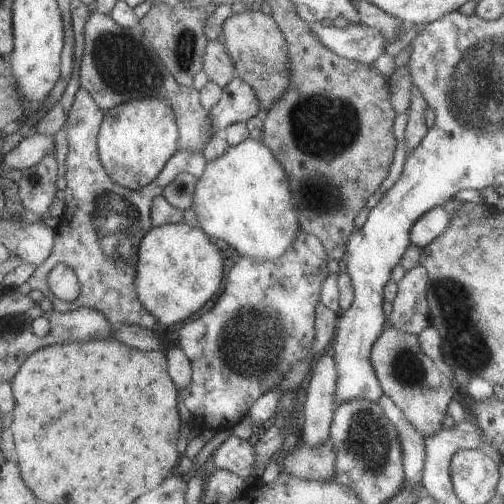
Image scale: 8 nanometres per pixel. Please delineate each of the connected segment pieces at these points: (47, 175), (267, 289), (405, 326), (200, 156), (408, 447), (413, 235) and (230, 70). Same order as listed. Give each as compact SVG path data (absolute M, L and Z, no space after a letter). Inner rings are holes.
M48 152L38 164L21 171L23 175L18 186L22 204L26 210L42 217L50 210L58 190L58 164L54 152Z
M299 229L292 246L288 246L280 258L264 262L244 256L234 264L234 270L228 272L224 293L218 296L216 304L200 318L184 323L178 332L180 347L192 365L190 386L178 390L182 423L189 428L198 428L202 433L233 429L248 416L250 406L258 398L282 386L282 380L294 362L312 357L312 346L316 340L315 308L321 302L324 280L329 276L329 259L318 238Z
M422 263L405 272L401 281L397 282L397 297L394 299L393 311L388 318L390 326L403 330L406 334L420 334L422 330L432 326L430 306L427 301L428 281L429 276Z
M80 87L75 94L67 121L69 148L65 159L65 213L60 216L54 229L54 248L50 256L36 267L28 284L31 290L40 290L58 312L91 308L102 312L112 327L126 323L152 332L161 331L163 327L155 316L142 306L134 284L140 241L153 227L150 210L154 198L162 195L162 190L170 184L170 180L181 172L200 178L206 168L207 158L203 152L178 150L166 161L160 174L148 186L140 190L128 190L110 178L99 158L97 138L104 116L105 112L98 108L94 98ZM60 263L70 266L80 282L80 294L74 302L58 300L50 290L47 276Z
M382 395L378 402L399 434L405 484L420 486L420 492L425 492L425 486L421 481L426 458L424 436L414 428L414 424L404 416L403 410L400 410L390 396Z
M435 206L432 210L423 214L410 228L410 240L414 246L422 250L439 234L446 232L450 223L450 213L442 206Z
M221 39L210 40L206 44L203 65L206 76L220 88L224 89L233 78L238 77L232 59Z

